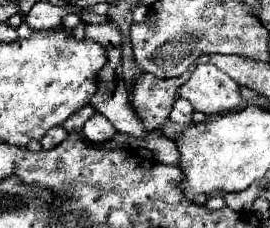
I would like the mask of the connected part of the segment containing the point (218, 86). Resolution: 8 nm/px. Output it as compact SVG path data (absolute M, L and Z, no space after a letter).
M212 64L196 68L188 82L178 88L178 98L188 100L204 114L224 114L242 104L238 84Z

